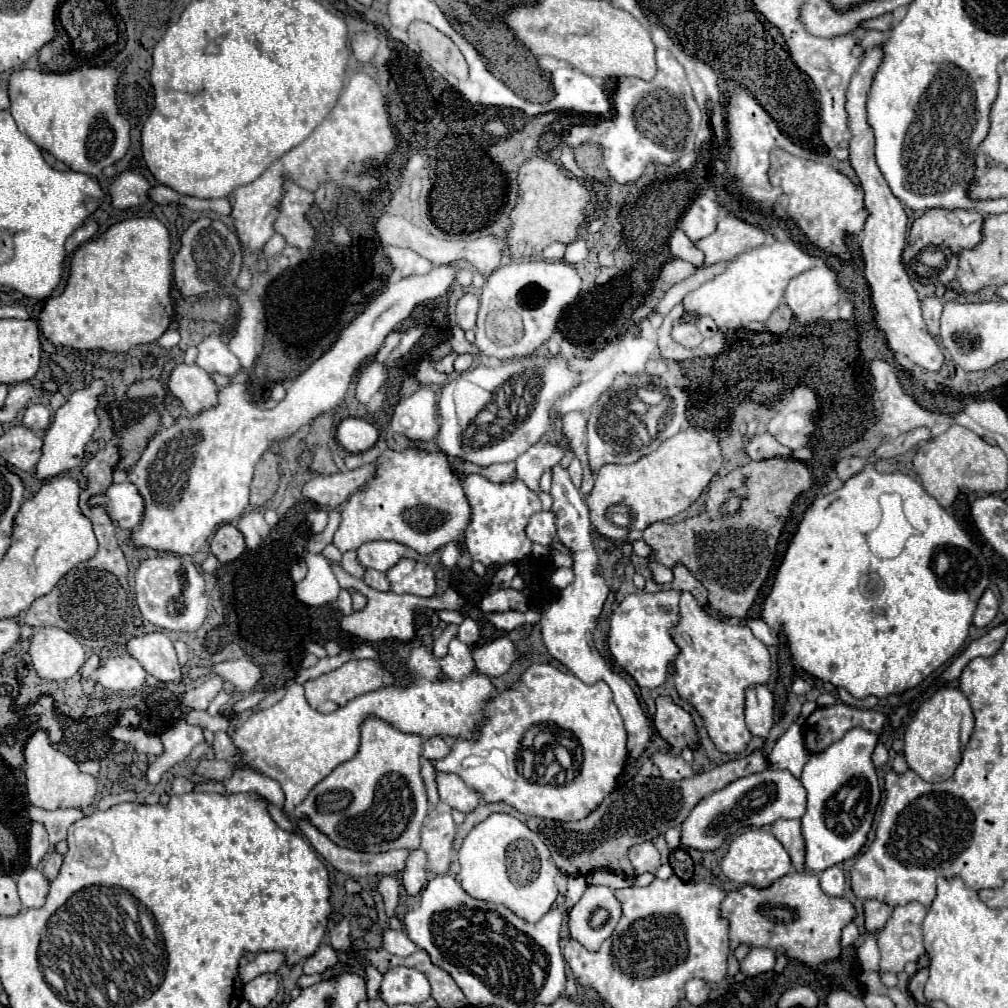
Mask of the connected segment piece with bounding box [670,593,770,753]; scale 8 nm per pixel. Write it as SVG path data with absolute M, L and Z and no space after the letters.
M692 593L682 595L680 621L670 629L670 635L680 649L674 661L674 687L678 695L692 703L702 715L708 735L720 751L742 753L750 741L750 733L744 723L744 689L748 685L768 681L768 647L758 641L748 627L710 617Z

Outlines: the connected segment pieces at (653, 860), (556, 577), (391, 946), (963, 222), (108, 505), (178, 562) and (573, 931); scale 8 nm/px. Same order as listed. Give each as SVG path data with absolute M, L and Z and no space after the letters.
M650 841L634 845L630 849L628 857L630 857L630 863L634 865L638 875L640 873L656 873L656 869L660 867L660 853Z
M558 567L558 569L554 571L554 575L550 577L550 581L552 581L554 587L564 589L564 587L568 587L568 585L574 581L574 571L572 571L572 569L566 569L566 567Z
M388 929L382 937L382 947L392 953L392 955L398 955L398 957L408 957L410 953L416 951L416 945L408 939L408 935L404 931L394 931L394 929Z
M928 209L910 227L908 243L902 253L902 263L904 263L906 273L910 267L912 277L922 283L930 283L930 275L932 275L932 279L938 279L942 285L954 281L956 271L958 271L956 253L960 249L972 249L982 241L982 235L980 235L982 221L984 221L984 217L980 213L968 213L962 209L954 209L954 211Z
M128 481L120 485L110 485L104 493L92 495L88 499L88 507L102 507L120 529L138 527L144 511L142 497L136 493L136 487Z
M162 555L142 561L136 571L136 603L146 621L168 631L198 631L208 617L208 597L200 571L184 557Z
M588 885L580 901L568 911L566 923L570 937L588 951L596 951L600 943L612 935L620 913L620 903L608 887Z

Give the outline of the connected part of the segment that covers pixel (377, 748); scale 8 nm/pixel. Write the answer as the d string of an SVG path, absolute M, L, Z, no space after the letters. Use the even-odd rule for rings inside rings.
M368 715L360 725L358 753L322 779L294 809L292 817L312 823L340 847L370 853L418 849L420 827L428 813L426 787L420 777L420 747L420 735L402 733L390 723Z

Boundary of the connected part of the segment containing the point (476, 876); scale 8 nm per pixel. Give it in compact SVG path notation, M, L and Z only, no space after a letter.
M492 813L486 821L478 823L464 837L462 847L460 847L460 883L464 891L476 899L484 899L484 901L500 903L508 907L526 923L536 923L540 917L544 917L552 909L558 897L556 875L558 875L558 869L552 861L552 855L546 843L534 831L530 831L522 821L506 813Z

